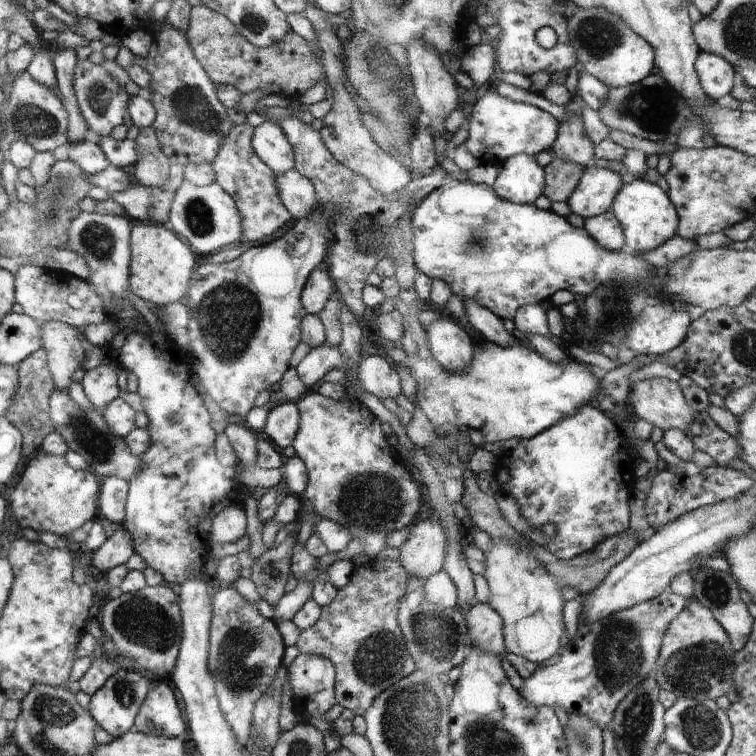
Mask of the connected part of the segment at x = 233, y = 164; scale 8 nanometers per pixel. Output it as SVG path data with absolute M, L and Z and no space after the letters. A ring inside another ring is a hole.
M248 120L234 126L222 142L222 147L218 148L218 155L212 160L212 166L215 182L233 197L244 218L244 235L241 240L258 244L275 237L291 225L292 215L285 209L278 196L275 172L254 152L251 143L253 130L254 127Z

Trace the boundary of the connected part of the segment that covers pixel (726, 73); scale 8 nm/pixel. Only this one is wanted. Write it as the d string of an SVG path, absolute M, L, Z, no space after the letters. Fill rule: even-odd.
M702 51L696 60L695 69L702 90L714 101L731 94L738 81L738 74L733 65L714 53Z

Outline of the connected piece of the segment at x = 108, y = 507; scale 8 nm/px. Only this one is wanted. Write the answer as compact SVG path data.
M108 476L101 483L102 494L99 517L106 524L122 525L125 517L128 483L116 476Z

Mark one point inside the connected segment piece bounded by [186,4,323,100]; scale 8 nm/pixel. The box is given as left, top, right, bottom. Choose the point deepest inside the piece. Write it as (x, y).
(287, 68)

